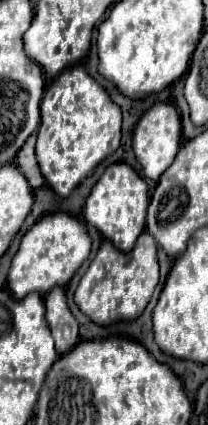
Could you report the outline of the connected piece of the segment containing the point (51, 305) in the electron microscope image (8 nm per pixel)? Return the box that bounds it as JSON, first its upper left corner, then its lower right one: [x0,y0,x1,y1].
[45,287,79,355]

